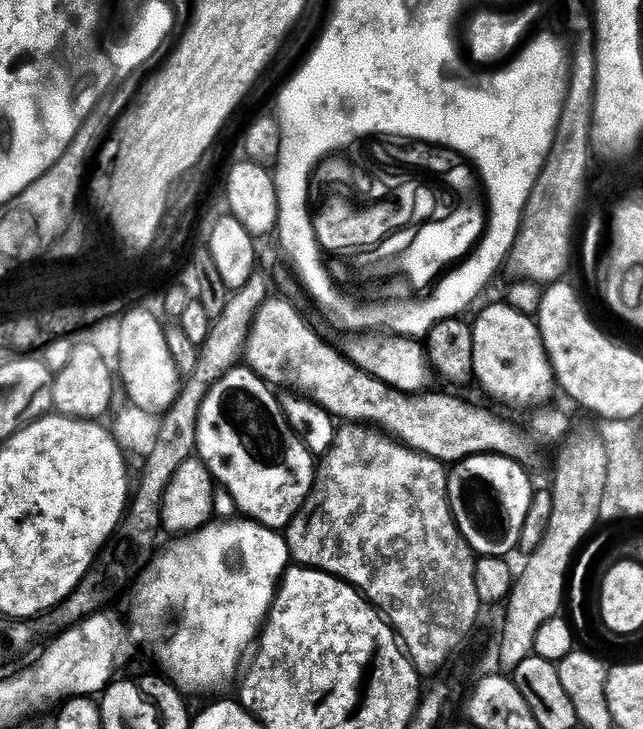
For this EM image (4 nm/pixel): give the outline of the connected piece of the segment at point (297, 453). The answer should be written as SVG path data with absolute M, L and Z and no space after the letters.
M247 366L231 368L206 394L198 418L196 450L199 459L210 470L212 479L230 494L230 498L234 498L237 509L247 519L268 528L287 529L288 523L299 514L301 506L316 487L317 457L290 426L280 405L280 396Z

